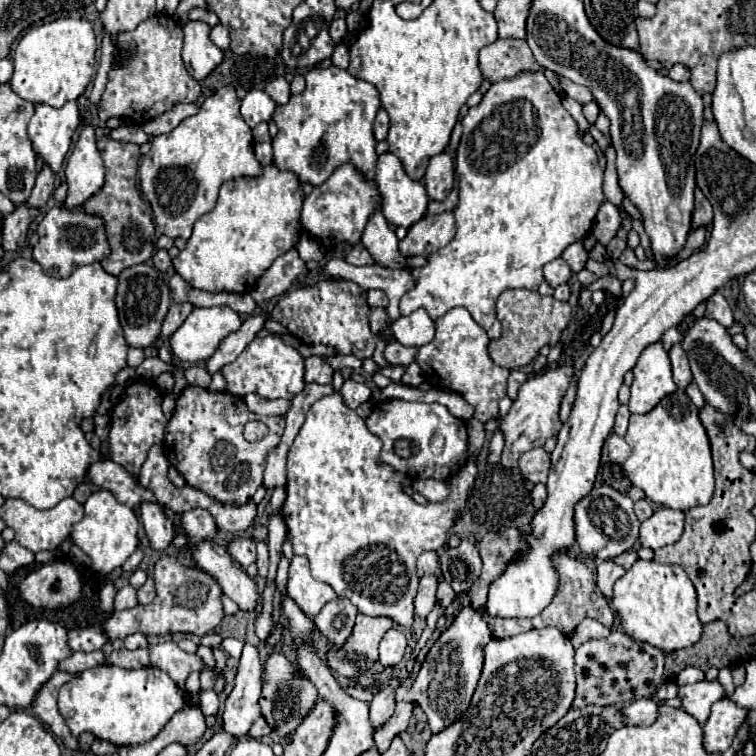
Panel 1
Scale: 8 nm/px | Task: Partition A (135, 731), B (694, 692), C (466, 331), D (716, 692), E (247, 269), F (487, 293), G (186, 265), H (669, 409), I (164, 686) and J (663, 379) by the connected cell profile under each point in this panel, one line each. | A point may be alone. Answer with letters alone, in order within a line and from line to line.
A I
B D
C
E G
F
H
J

